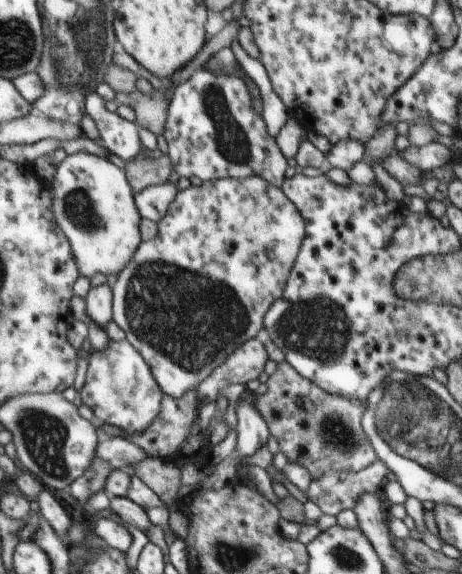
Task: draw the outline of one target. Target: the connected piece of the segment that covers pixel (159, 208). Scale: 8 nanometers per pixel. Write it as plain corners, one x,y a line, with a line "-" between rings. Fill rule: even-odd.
167,181
161,185
151,185
139,194
134,193
135,204
143,219
158,223
178,192
175,182

